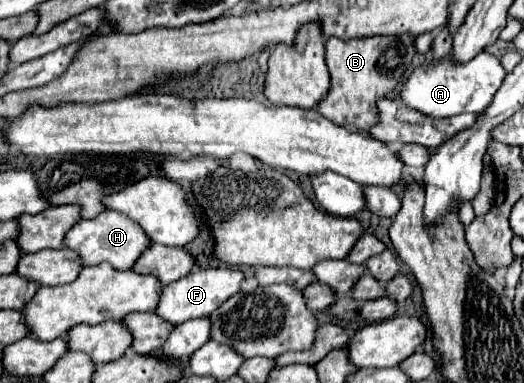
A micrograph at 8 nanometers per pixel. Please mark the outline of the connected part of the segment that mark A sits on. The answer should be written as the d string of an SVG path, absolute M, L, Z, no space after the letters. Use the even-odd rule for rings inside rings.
M487 51L477 53L471 61L461 63L451 57L443 57L437 61L429 61L425 65L417 65L411 75L405 79L399 99L409 109L415 109L429 117L453 117L459 113L481 113L485 105L493 99L493 93L501 87L505 79L505 69L499 59Z

